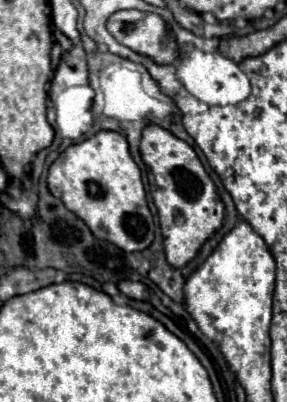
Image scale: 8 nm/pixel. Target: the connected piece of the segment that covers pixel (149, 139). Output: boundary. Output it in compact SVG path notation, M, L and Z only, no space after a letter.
M148 124L140 144L142 160L148 166L148 184L158 208L160 228L166 246L168 264L184 268L200 252L202 244L218 230L224 222L224 202L216 192L216 186L204 170L194 148L184 140L172 136L172 132Z

